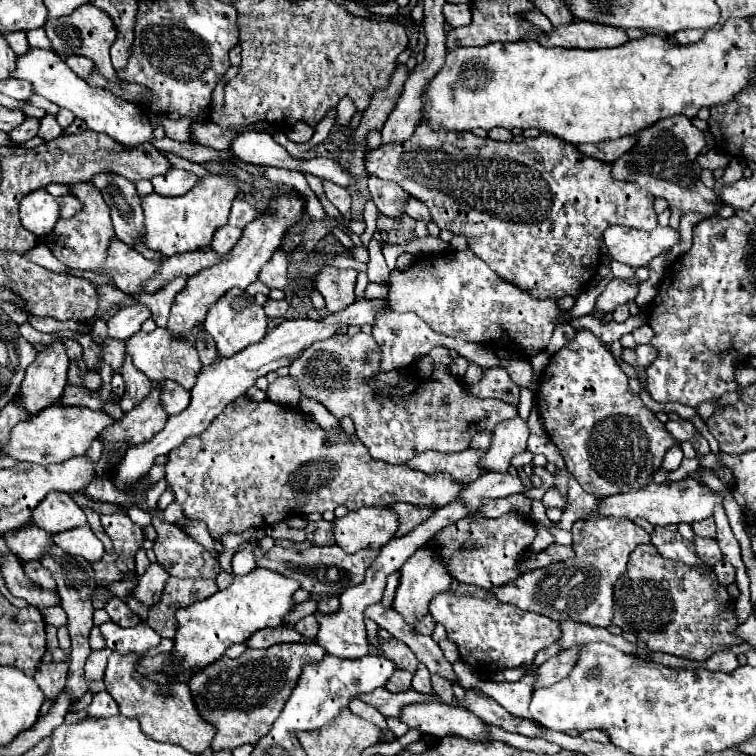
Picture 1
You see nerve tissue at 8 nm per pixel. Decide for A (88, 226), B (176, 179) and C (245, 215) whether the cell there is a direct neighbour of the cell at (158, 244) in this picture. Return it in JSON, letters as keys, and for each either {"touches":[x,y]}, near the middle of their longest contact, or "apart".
{"A":"apart","B":{"touches":[177,195]},"C":{"touches":[230,209]}}

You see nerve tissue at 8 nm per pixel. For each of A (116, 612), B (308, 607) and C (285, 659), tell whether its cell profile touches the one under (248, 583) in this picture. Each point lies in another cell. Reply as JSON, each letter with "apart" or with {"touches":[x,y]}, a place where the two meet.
{"A":"apart","B":{"touches":[287,614]},"C":{"touches":[210,663]}}

